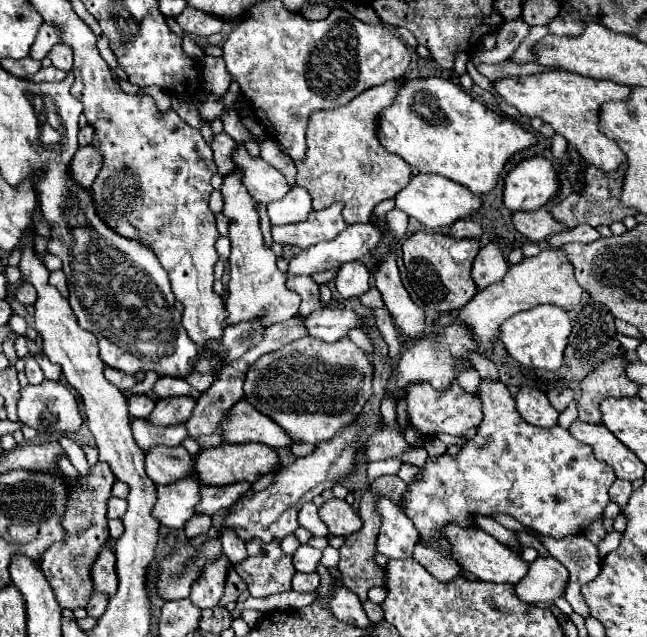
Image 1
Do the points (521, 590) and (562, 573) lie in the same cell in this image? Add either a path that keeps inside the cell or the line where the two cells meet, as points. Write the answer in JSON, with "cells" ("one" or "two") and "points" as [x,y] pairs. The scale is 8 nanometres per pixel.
{"cells":"one","points":[[542,582]]}

